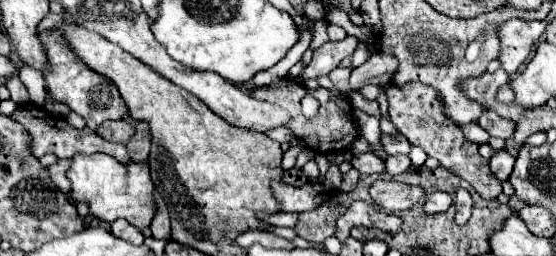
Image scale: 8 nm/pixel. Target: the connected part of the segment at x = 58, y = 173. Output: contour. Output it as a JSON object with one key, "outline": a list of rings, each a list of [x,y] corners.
{"outline":[[[60,160],[58,164],[54,164],[54,166],[50,166],[50,168],[48,168],[50,178],[54,180],[54,184],[56,184],[60,190],[64,190],[66,194],[70,192],[70,180],[66,178],[68,168],[70,168],[70,160]]]}

